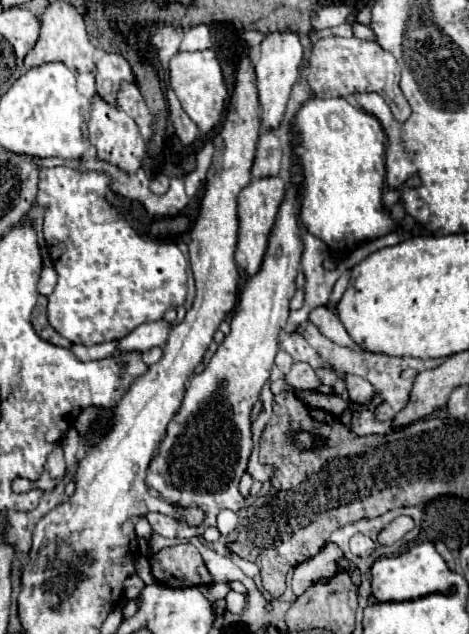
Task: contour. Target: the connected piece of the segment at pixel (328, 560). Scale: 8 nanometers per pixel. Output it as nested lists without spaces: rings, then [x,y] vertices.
[[[326,544],[316,556],[312,556],[310,560],[304,560],[302,564],[298,564],[294,568],[294,576],[292,576],[292,592],[296,596],[302,596],[304,590],[318,580],[326,580],[332,578],[336,574],[336,562],[342,558],[342,550],[336,544]]]

